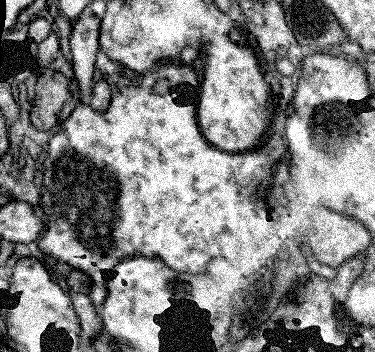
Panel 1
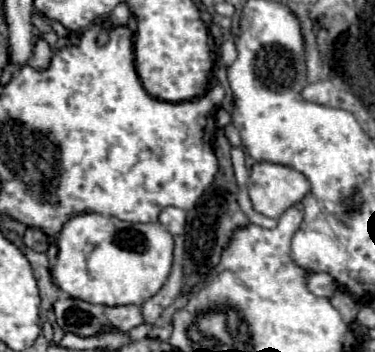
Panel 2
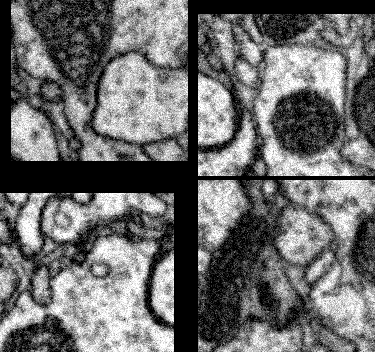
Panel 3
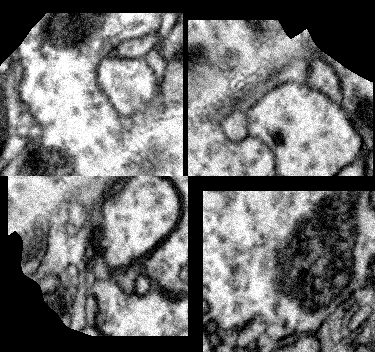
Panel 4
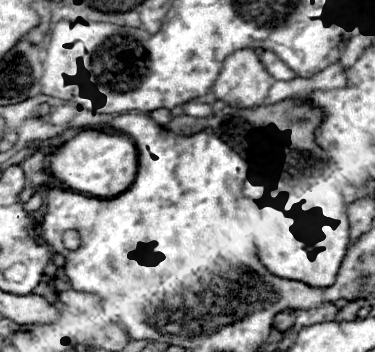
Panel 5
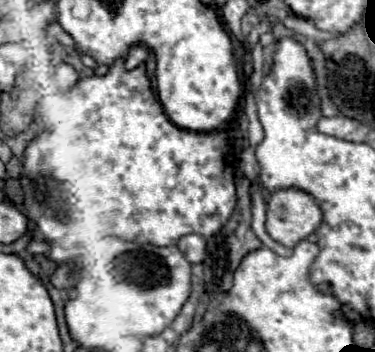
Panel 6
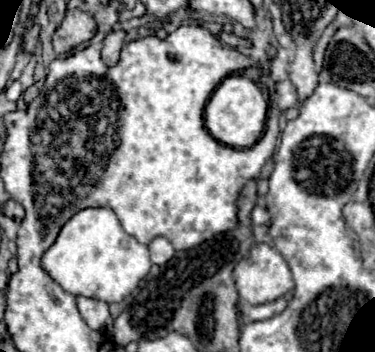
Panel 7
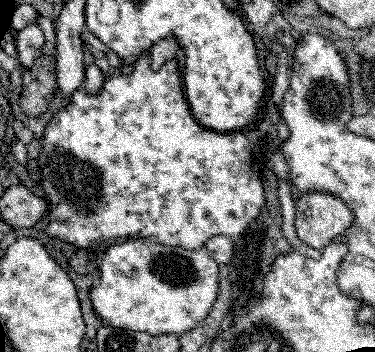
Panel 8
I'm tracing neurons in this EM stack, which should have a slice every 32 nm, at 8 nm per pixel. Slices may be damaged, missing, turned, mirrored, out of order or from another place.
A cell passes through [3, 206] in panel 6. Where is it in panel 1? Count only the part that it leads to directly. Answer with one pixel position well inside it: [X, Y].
[16, 222]

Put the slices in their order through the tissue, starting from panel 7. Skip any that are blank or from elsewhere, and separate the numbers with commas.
7, 3, 5, 4, 1, 2, 8, 6

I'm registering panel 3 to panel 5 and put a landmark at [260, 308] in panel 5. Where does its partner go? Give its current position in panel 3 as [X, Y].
[63, 65]

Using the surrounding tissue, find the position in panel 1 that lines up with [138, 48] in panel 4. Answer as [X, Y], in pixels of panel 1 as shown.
[347, 274]

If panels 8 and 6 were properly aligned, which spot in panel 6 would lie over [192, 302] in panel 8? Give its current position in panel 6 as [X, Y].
[163, 300]

